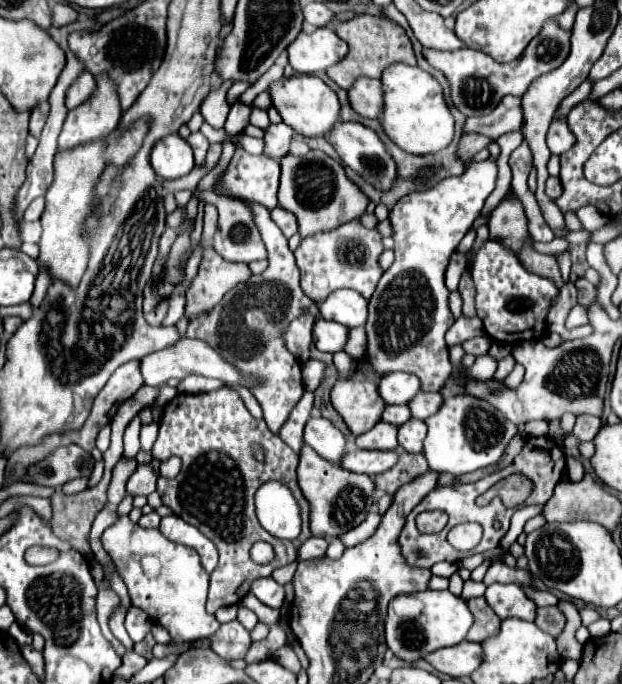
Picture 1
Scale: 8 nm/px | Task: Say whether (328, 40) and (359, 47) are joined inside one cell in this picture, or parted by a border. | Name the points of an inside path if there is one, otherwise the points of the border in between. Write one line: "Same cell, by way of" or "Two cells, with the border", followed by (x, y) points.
Two cells, with the border (326, 72), (330, 67), (340, 63), (348, 55), (349, 51), (348, 44), (336, 35), (333, 26), (330, 25)

